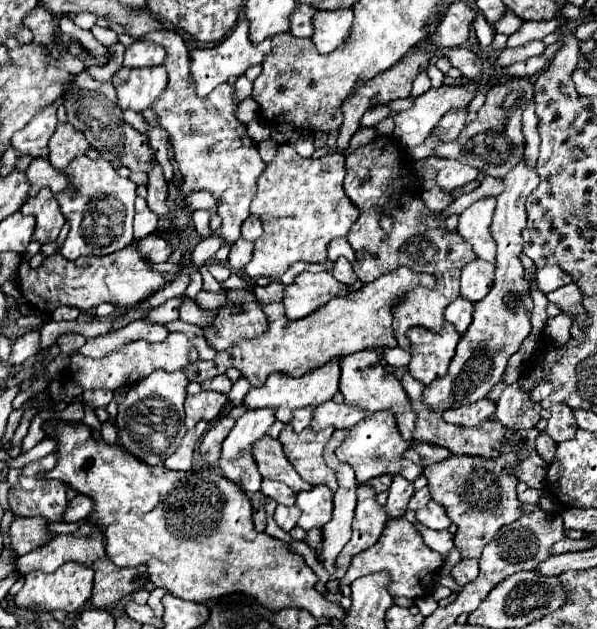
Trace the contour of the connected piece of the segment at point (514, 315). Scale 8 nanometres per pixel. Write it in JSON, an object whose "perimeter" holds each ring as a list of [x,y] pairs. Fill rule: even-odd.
{"perimeter":[[[524,157],[514,169],[510,169],[510,173],[506,173],[506,177],[502,177],[504,191],[496,197],[496,213],[490,227],[498,245],[494,285],[482,301],[474,303],[474,319],[456,347],[456,355],[448,367],[448,373],[424,389],[424,403],[434,411],[456,407],[460,405],[458,399],[464,399],[464,405],[468,405],[486,397],[488,391],[502,379],[508,359],[520,349],[522,341],[532,331],[530,317],[534,303],[530,295],[530,283],[524,279],[524,267],[518,255],[522,253],[522,231],[526,229],[524,203],[528,195],[538,187],[538,181],[540,177],[536,169],[528,167]]]}

